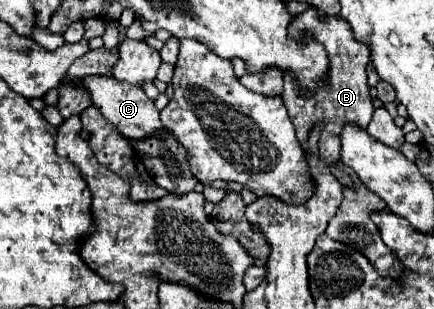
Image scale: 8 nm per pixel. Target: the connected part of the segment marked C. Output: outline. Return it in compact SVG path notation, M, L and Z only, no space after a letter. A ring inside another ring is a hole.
M87 76L83 80L75 80L75 84L83 84L93 98L93 106L97 106L101 110L101 114L125 136L125 138L135 138L135 140L143 140L147 136L153 136L155 132L163 130L163 122L159 118L159 112L153 104L153 100L149 100L145 96L145 92L133 84L125 84L125 82L117 82L115 78L109 76Z

